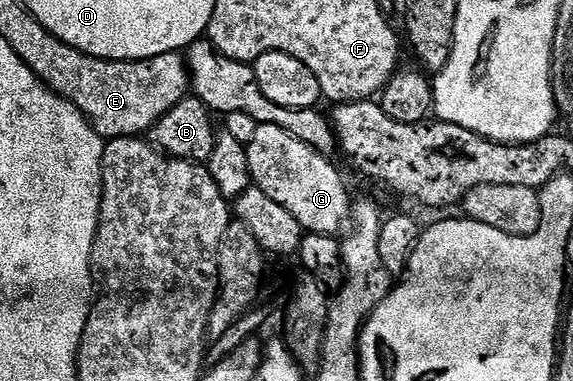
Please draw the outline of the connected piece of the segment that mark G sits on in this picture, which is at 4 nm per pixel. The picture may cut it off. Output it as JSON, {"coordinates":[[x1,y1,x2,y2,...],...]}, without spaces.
{"coordinates":[[267,123,258,124,252,141,246,144,246,152,251,184,288,209,302,226,303,232,337,236,338,230,351,222,350,191,327,156,292,137,292,133]]}

